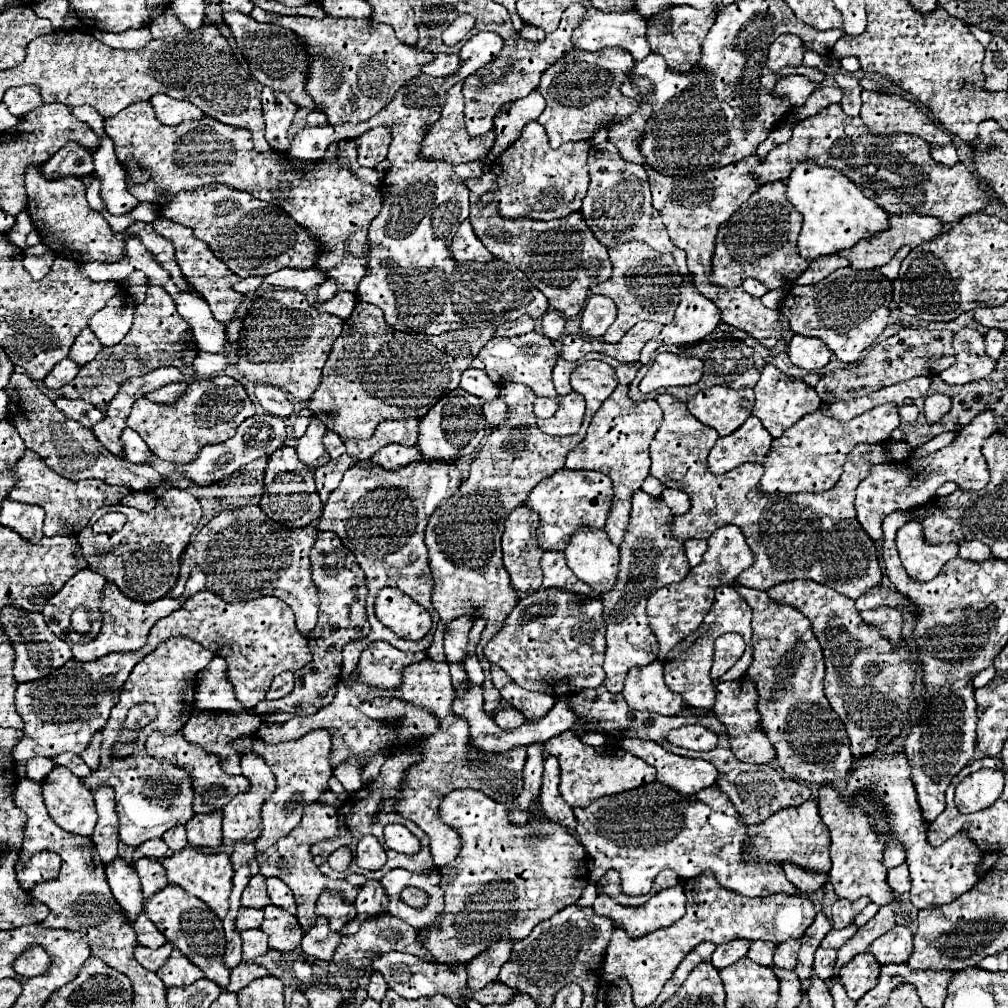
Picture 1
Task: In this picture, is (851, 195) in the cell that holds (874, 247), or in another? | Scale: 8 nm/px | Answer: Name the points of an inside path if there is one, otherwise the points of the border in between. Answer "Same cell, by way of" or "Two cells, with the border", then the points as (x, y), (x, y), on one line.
Two cells, with the border (837, 253), (842, 249), (853, 247), (859, 240), (869, 239), (870, 237), (880, 235), (882, 231), (885, 231), (889, 227), (888, 215)

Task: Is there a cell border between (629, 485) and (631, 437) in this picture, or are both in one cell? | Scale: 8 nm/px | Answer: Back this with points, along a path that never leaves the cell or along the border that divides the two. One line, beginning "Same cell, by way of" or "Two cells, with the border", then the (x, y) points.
Same cell, by way of (630, 461)

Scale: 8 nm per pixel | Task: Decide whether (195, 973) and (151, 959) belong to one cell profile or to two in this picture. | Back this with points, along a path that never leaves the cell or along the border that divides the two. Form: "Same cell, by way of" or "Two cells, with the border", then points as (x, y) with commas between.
Two cells, with the border (157, 973), (157, 970), (159, 970), (159, 968), (161, 968), (161, 966), (163, 966), (163, 964), (167, 961), (167, 958), (169, 958), (174, 948)

